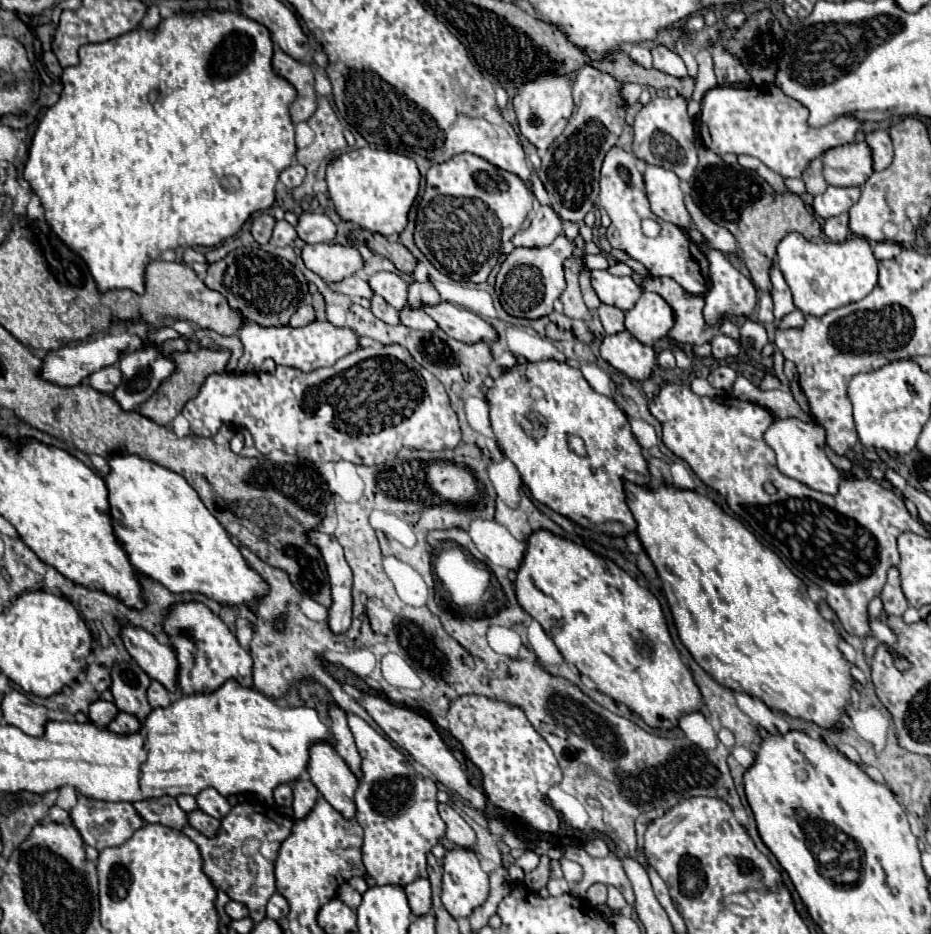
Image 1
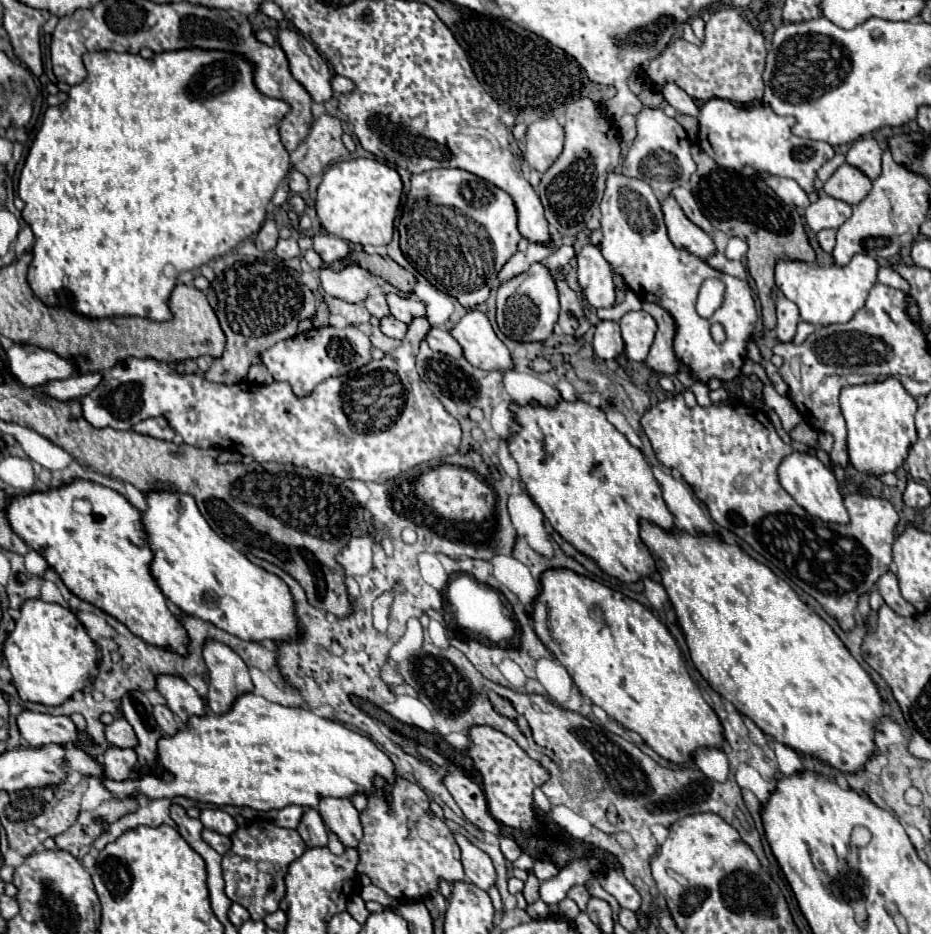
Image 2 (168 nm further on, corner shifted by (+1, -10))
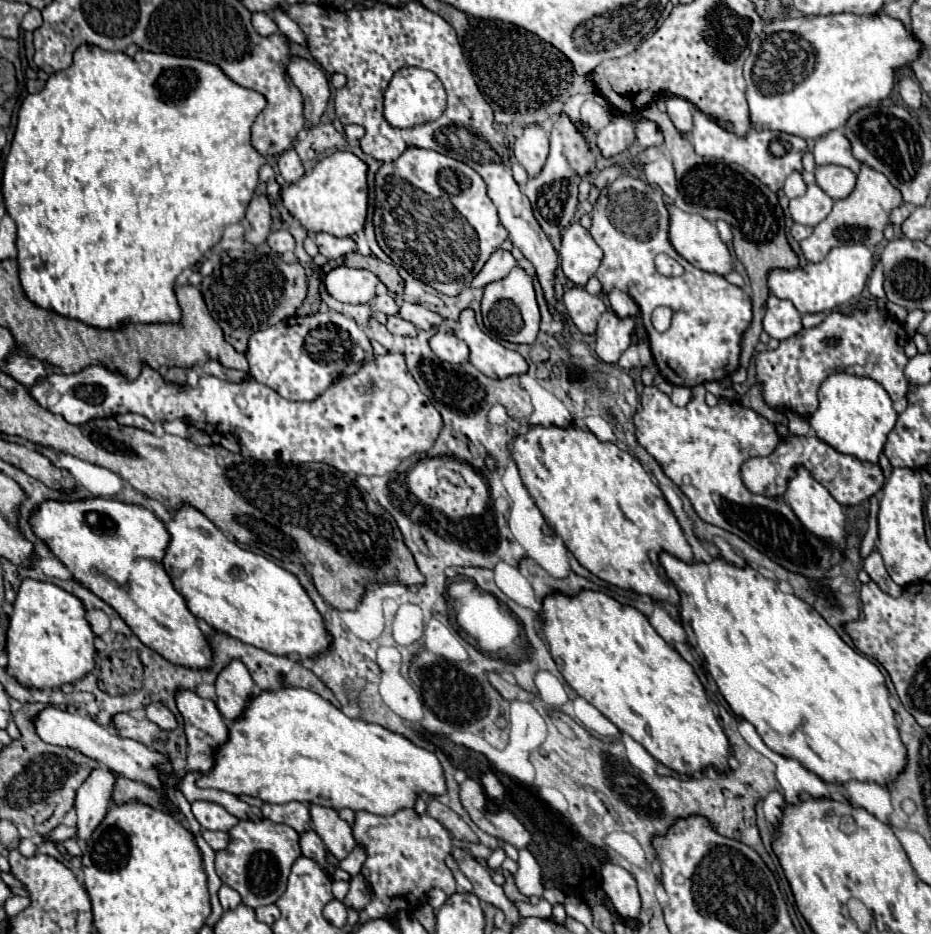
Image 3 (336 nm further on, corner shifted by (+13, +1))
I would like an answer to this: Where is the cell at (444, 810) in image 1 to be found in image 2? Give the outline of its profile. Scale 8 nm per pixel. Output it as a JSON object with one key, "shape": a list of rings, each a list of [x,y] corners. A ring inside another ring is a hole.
{"shape":[[[455,834],[455,838],[461,848],[461,862],[463,862],[463,870],[465,870],[467,880],[481,890],[489,890],[491,886],[495,886],[497,872],[493,868],[491,858],[483,850],[473,846],[465,836]]]}

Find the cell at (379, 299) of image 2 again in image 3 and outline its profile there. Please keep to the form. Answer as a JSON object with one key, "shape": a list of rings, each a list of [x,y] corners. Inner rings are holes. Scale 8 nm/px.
{"shape":[[[387,293],[377,295],[377,299],[373,299],[373,305],[375,305],[375,309],[379,309],[385,315],[397,315],[397,311],[399,311],[399,307],[395,303],[395,297],[391,297]]]}

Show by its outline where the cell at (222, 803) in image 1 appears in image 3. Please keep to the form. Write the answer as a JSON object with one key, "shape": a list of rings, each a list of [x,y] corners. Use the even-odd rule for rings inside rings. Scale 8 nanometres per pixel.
{"shape":[[[193,801],[191,803],[191,809],[193,809],[193,815],[201,823],[203,829],[229,831],[237,823],[237,817],[233,817],[231,813],[227,813],[227,809],[221,807],[219,803]]]}

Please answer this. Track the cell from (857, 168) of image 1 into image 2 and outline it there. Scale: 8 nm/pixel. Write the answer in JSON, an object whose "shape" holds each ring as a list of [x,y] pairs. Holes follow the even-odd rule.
{"shape":[[[839,166],[833,176],[825,182],[823,190],[837,198],[837,200],[843,200],[847,204],[857,204],[861,202],[869,190],[871,190],[871,180],[865,178],[865,174],[861,174],[861,170],[853,168],[853,166]]]}

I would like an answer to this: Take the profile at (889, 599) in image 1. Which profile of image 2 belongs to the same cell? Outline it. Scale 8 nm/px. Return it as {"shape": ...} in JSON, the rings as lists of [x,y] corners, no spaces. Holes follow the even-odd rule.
{"shape":[[[889,570],[885,572],[879,580],[877,580],[877,590],[883,596],[883,600],[901,616],[913,616],[915,614],[915,606],[911,602],[907,602],[897,586],[897,576]]]}

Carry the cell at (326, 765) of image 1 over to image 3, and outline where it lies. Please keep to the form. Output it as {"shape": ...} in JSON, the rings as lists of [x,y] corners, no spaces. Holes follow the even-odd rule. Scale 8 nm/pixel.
{"shape":[[[311,803],[309,811],[311,811],[313,829],[323,839],[325,847],[337,859],[345,859],[355,849],[351,825],[347,821],[343,821],[333,807],[321,807],[321,805]]]}

